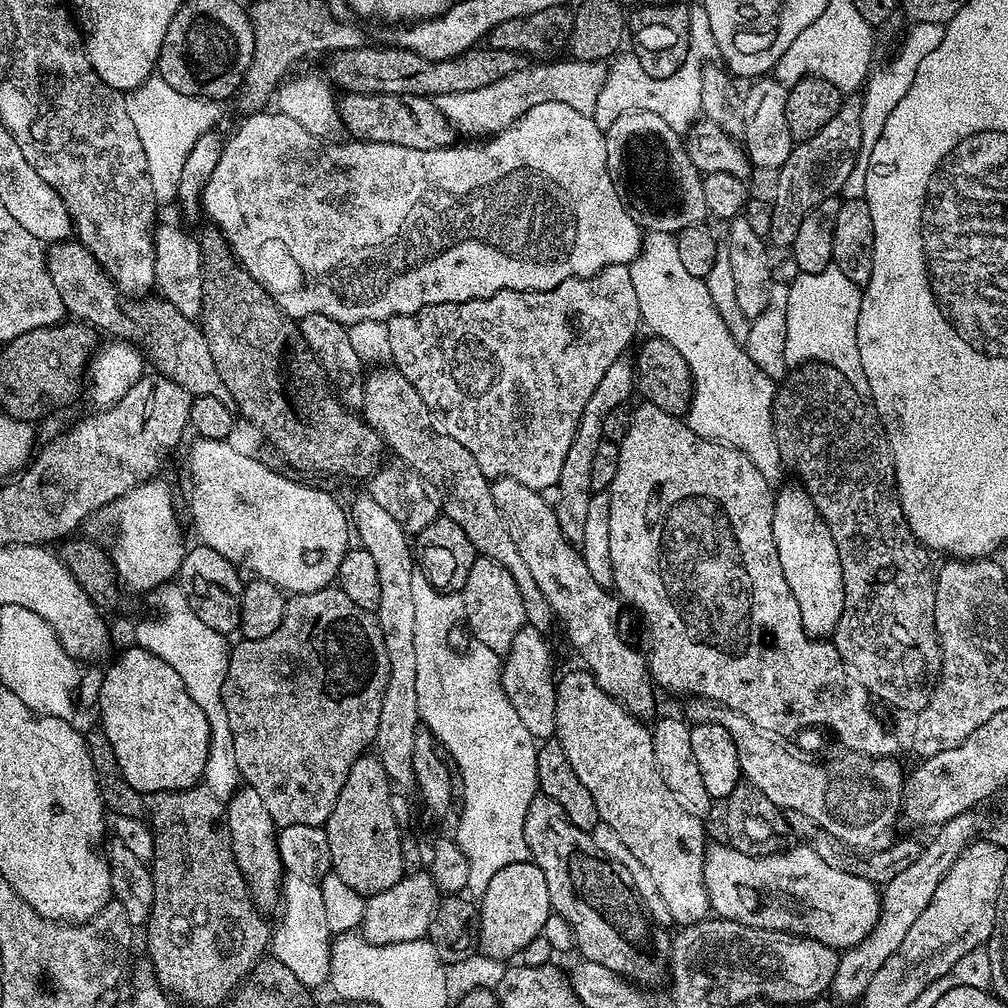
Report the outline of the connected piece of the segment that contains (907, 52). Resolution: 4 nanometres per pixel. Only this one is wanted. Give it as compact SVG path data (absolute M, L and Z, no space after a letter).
M922 22L921 24L913 23L911 27L912 29L905 34L904 41L901 42L892 64L886 65L885 68L877 67L869 75L862 90L861 153L867 154L874 150L874 146L878 143L878 134L882 134L882 126L886 126L886 118L890 118L894 106L898 106L898 102L902 102L902 98L906 98L906 94L910 90L910 82L914 82L914 74L918 70L918 66L922 66L922 58L926 58L926 54L931 54L944 37L943 24Z

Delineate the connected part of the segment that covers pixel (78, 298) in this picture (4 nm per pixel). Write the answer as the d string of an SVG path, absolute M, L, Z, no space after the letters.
M56 242L47 249L48 269L54 286L58 289L58 298L62 298L62 306L69 317L83 322L101 333L109 332L112 338L132 338L136 332L136 320L124 309L125 301L108 273L100 267L99 262L90 255L87 248L79 242Z

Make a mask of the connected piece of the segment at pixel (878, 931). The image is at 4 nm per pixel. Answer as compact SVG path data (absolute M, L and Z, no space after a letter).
M965 814L949 820L937 831L940 833L928 845L926 843L923 845L917 860L906 870L902 870L902 874L894 874L894 878L890 878L890 882L883 885L880 892L880 913L874 930L862 942L845 949L837 959L830 990L840 1001L857 1003L864 996L871 979L882 968L883 963L898 950L899 946L902 946L907 931L922 915L922 910L926 910L930 898L934 898L934 890L938 890L938 882L942 882L946 870L954 866L960 851L973 839L972 818L971 815Z

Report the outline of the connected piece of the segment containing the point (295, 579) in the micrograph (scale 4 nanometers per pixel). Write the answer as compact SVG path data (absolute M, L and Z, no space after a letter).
M193 439L192 449L188 452L188 468L192 471L192 524L196 527L199 537L197 539L212 550L218 551L224 558L241 569L248 569L259 579L270 581L279 586L283 591L296 595L298 593L313 593L314 590L329 587L335 580L338 570L341 568L342 558L348 552L352 539L352 527L347 511L339 502L324 490L300 484L282 474L277 469L269 468L259 457L240 452L231 441L218 439Z

